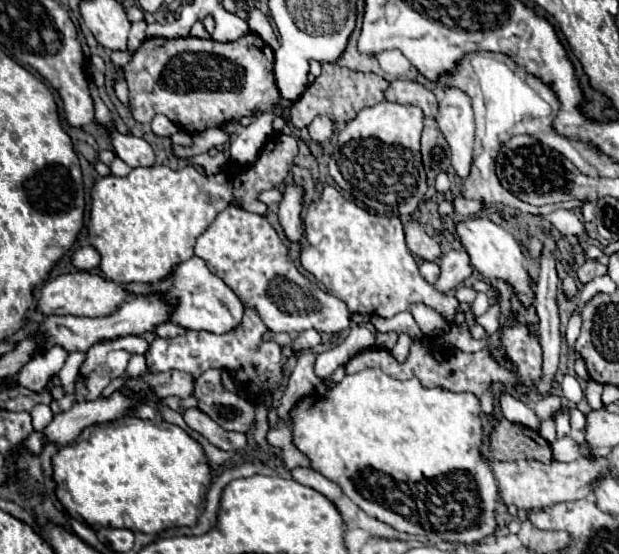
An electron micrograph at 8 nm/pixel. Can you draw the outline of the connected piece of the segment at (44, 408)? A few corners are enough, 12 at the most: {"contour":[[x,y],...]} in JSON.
{"contour":[[47,404],[31,410],[33,428],[43,430],[51,422],[53,412]]}

